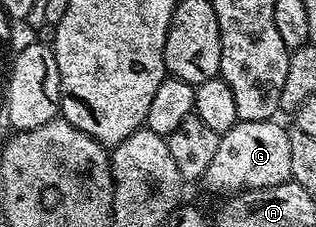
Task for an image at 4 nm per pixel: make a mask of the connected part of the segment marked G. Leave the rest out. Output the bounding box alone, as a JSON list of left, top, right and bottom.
[201,119,292,194]

